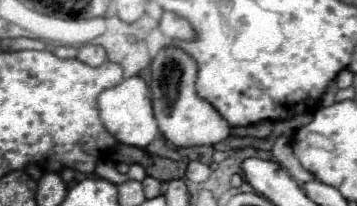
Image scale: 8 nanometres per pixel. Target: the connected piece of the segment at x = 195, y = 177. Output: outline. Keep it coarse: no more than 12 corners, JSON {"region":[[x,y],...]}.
{"region":[[188,162],[186,180],[204,182],[210,168],[202,162]]}

